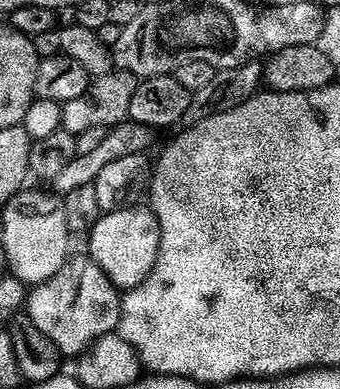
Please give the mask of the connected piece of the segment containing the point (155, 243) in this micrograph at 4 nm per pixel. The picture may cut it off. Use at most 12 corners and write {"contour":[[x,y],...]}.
{"contour":[[146,205],[99,214],[89,258],[119,289],[156,261],[160,225]]}

